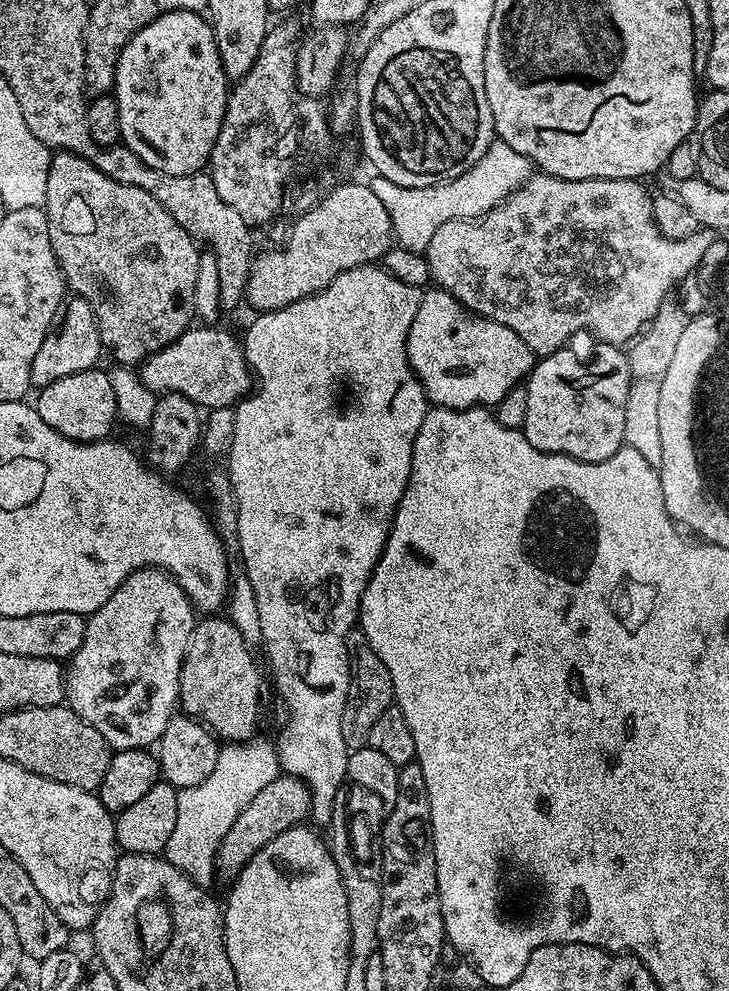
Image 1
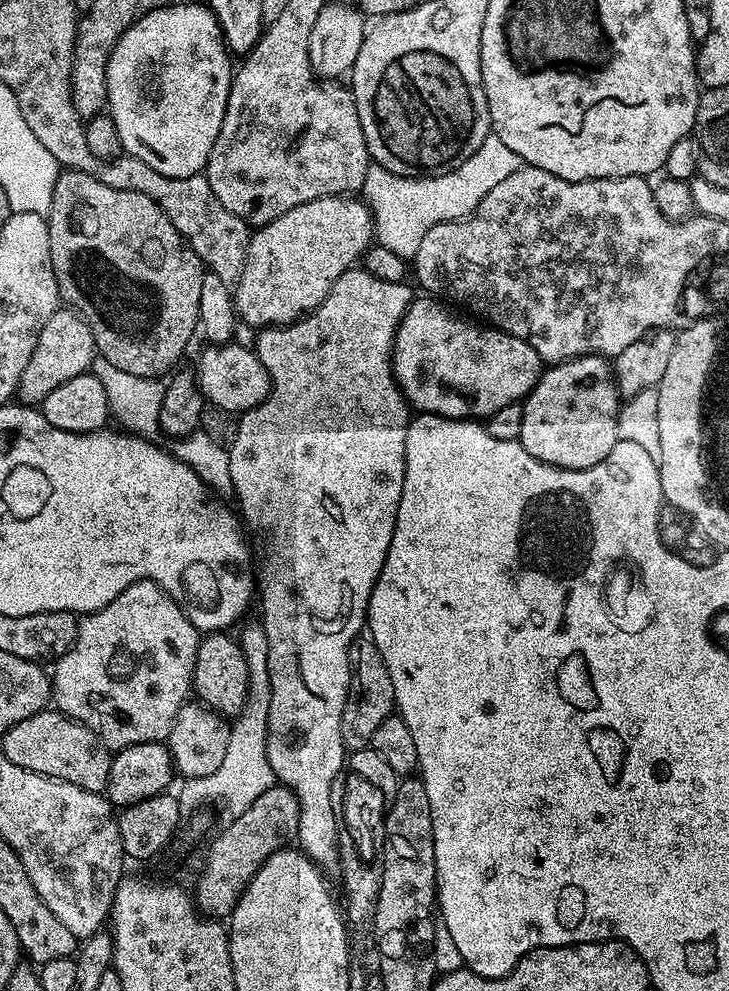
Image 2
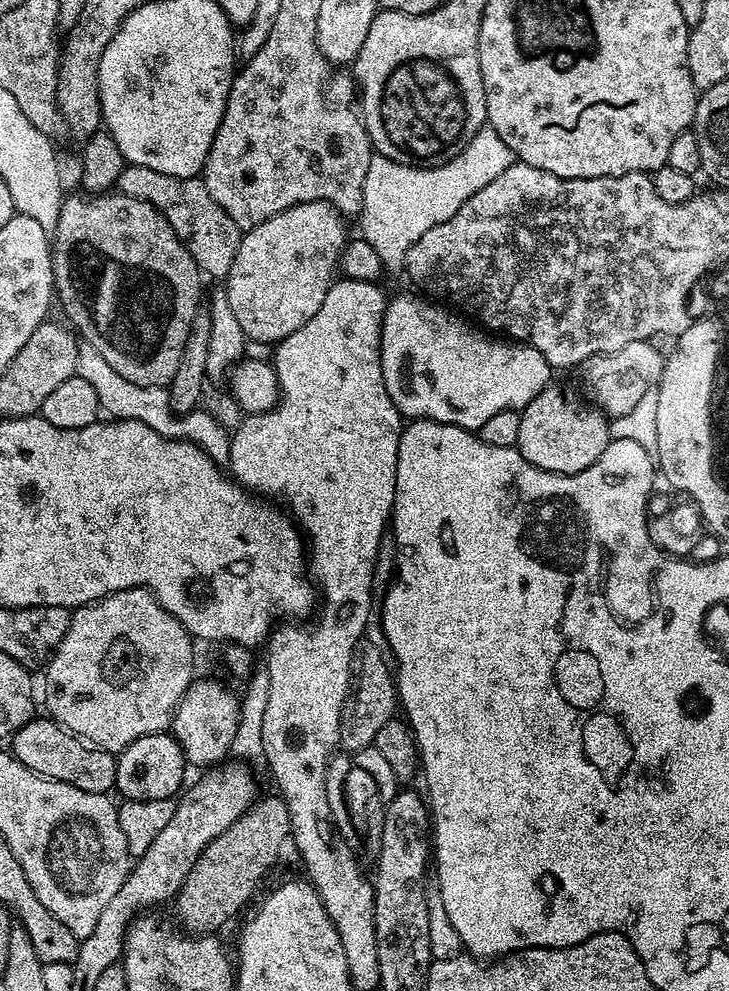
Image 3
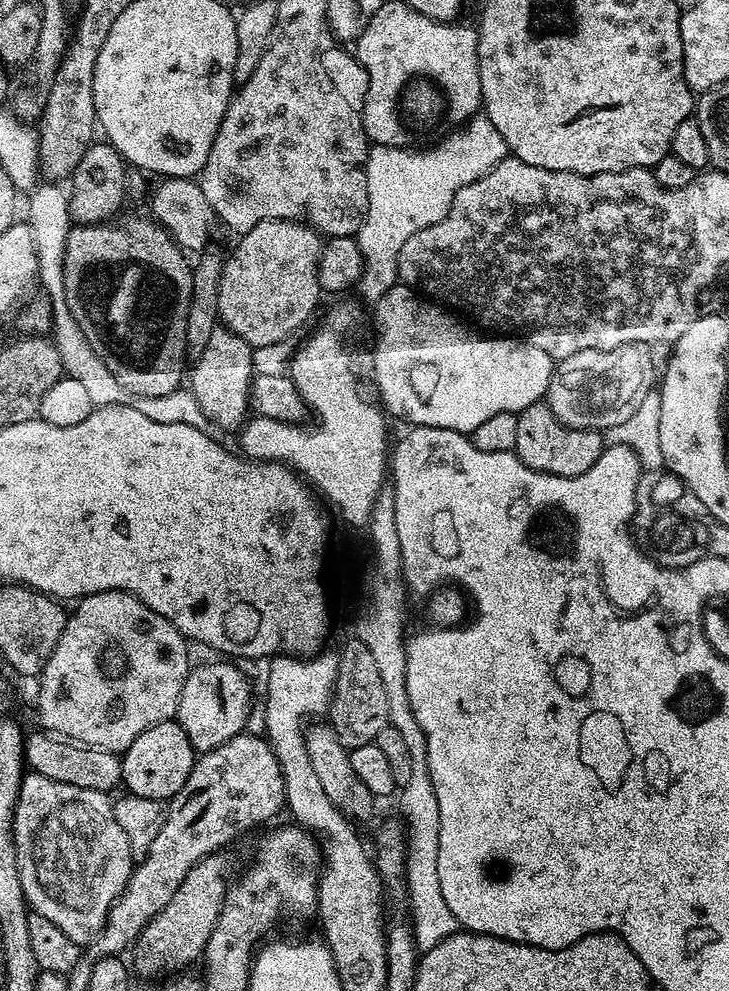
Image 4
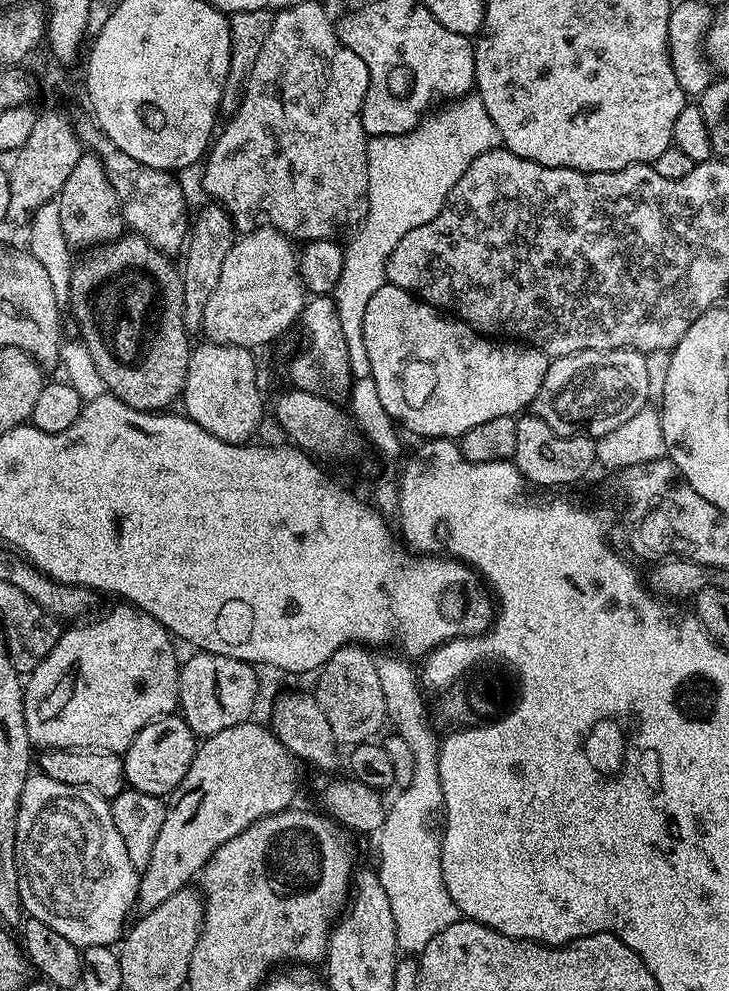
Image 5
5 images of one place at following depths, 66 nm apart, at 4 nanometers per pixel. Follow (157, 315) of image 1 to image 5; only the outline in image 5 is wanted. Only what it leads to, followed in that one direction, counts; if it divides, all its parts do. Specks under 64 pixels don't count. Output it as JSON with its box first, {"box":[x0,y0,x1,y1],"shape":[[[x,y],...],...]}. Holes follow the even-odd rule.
{"box":[67,234,190,412],"shape":[[[125,234],[118,240],[105,243],[103,246],[97,247],[95,250],[89,251],[84,261],[77,263],[72,270],[70,278],[70,290],[68,291],[67,307],[72,308],[72,316],[76,319],[76,328],[80,331],[79,339],[90,350],[90,358],[94,358],[94,366],[98,366],[98,374],[102,378],[105,389],[111,395],[117,396],[122,402],[126,402],[126,406],[130,406],[134,410],[142,410],[143,412],[160,412],[167,404],[172,404],[181,399],[184,383],[187,378],[187,362],[190,353],[190,334],[186,330],[186,326],[182,322],[182,290],[184,283],[180,277],[181,269],[172,265],[173,257],[158,251],[148,240],[143,240],[141,236],[135,234]]]}

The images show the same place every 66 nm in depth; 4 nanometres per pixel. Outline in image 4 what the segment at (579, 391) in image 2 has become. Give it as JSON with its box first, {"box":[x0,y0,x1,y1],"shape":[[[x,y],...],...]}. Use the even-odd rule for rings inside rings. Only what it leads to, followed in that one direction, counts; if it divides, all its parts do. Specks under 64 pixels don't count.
{"box":[514,403,605,476],"shape":[[[547,403],[531,404],[518,413],[518,442],[514,451],[520,461],[539,472],[555,476],[586,474],[586,470],[598,462],[605,447],[601,433],[566,427],[558,422],[558,418],[554,418]]]}

